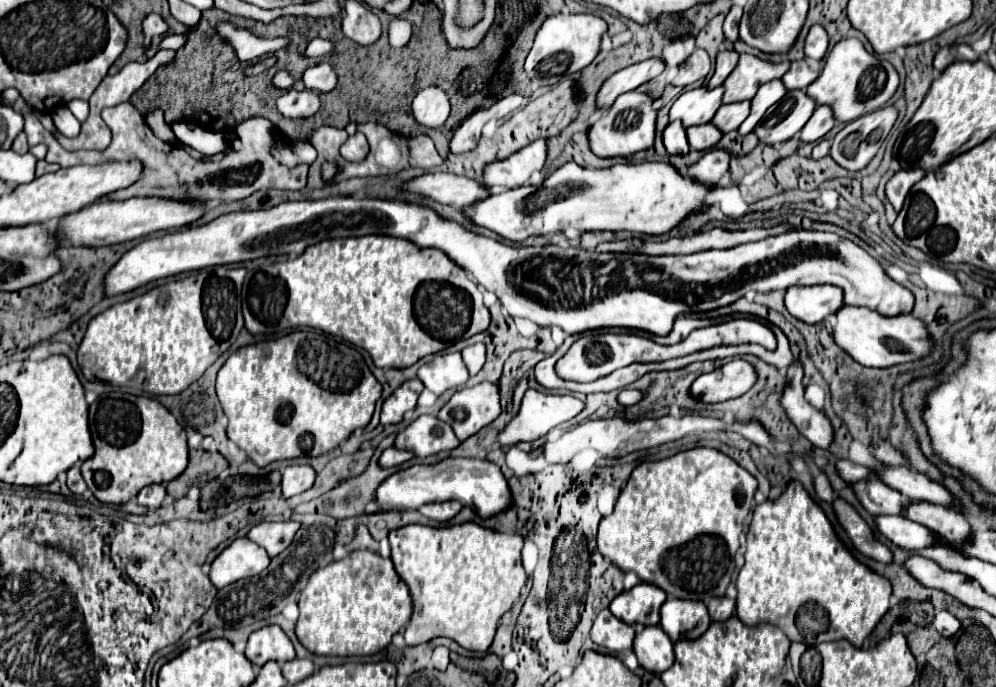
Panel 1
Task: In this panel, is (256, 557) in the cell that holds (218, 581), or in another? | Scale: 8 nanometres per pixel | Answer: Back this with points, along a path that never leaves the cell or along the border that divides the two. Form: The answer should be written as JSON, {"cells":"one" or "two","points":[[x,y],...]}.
{"cells":"one","points":[[237,570]]}

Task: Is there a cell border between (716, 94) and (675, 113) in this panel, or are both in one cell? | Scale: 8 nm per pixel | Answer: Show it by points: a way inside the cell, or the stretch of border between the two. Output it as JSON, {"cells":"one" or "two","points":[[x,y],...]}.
{"cells":"one","points":[[687,112]]}

